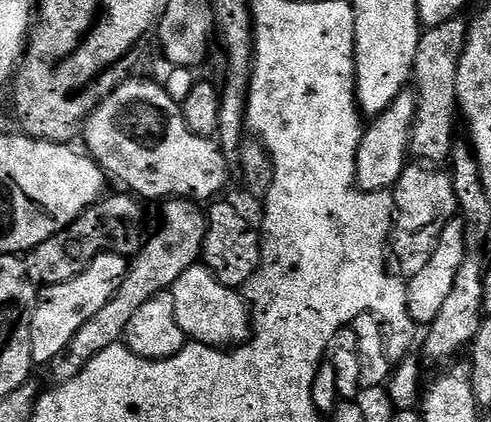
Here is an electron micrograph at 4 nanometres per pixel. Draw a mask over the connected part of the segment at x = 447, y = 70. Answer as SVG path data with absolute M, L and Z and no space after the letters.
M457 16L446 20L446 24L427 27L420 35L418 52L414 60L412 77L414 79L414 93L416 95L416 123L412 126L412 141L410 143L410 154L413 159L424 164L444 164L449 161L454 145L452 132L454 124L458 122L458 107L456 104L456 81L458 80L458 64L462 60L464 45L468 39L467 21Z

